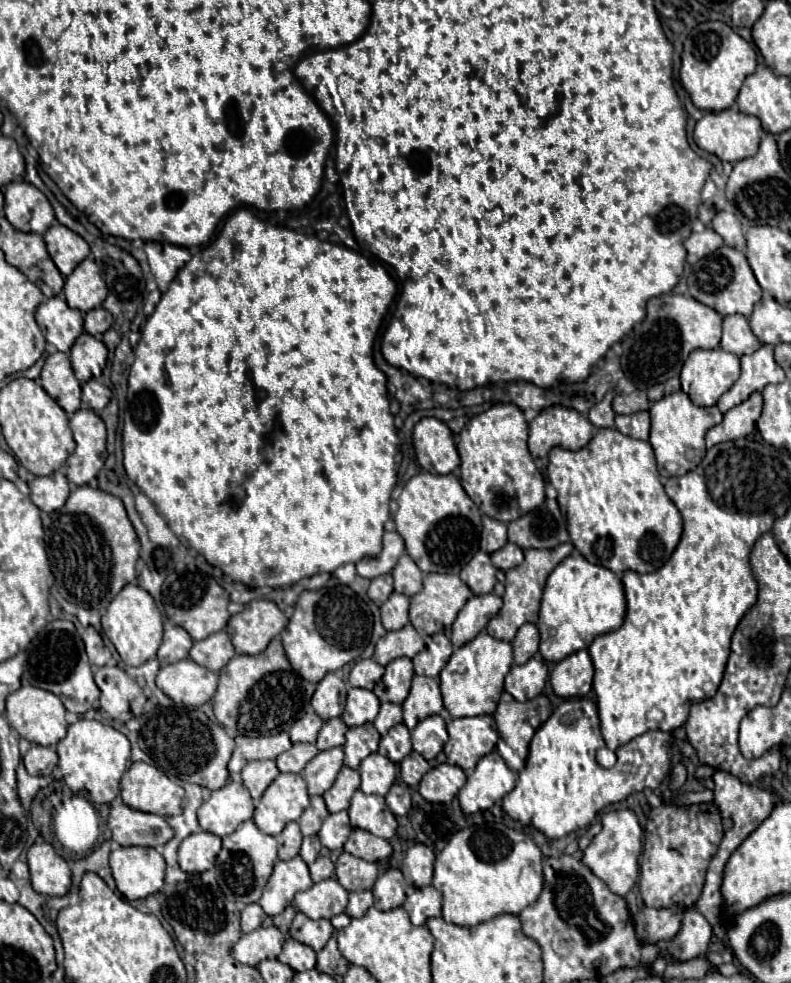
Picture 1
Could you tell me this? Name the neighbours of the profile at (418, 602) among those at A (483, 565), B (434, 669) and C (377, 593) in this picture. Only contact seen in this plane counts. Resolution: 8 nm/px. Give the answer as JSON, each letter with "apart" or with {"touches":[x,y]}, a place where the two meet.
{"A":{"touches":[466,584]},"B":{"touches":[437,632]},"C":"apart"}

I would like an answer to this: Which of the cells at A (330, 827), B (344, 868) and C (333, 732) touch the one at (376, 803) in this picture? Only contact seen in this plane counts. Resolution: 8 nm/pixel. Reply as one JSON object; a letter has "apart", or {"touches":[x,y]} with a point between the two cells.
{"A":{"touches":[349,819]},"B":"apart","C":"apart"}

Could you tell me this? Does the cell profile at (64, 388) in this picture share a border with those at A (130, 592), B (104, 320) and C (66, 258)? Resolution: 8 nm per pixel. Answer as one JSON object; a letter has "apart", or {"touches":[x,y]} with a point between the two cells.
{"A":"apart","B":"apart","C":"apart"}

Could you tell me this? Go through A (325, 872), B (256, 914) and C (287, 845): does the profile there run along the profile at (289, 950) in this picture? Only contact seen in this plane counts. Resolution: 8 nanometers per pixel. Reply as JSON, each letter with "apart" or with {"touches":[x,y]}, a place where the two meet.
{"A":"apart","B":"apart","C":"apart"}

